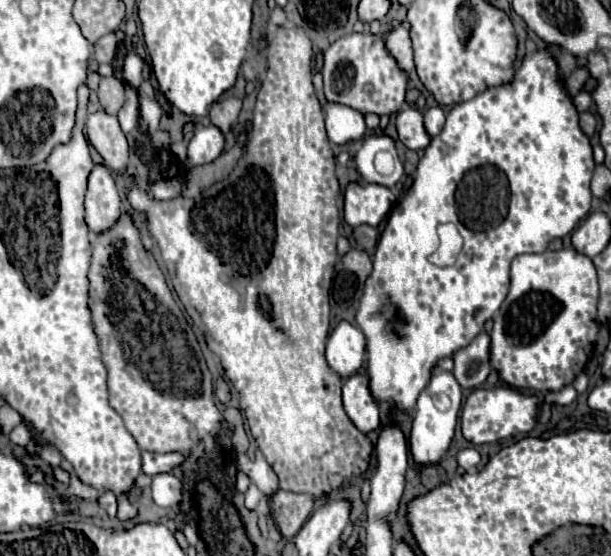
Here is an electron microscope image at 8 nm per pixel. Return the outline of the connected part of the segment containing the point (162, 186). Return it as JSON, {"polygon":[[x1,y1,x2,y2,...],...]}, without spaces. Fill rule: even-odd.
{"polygon":[[160,179,150,186,151,193,157,200,166,200,179,195,182,191,181,183,176,179]]}

